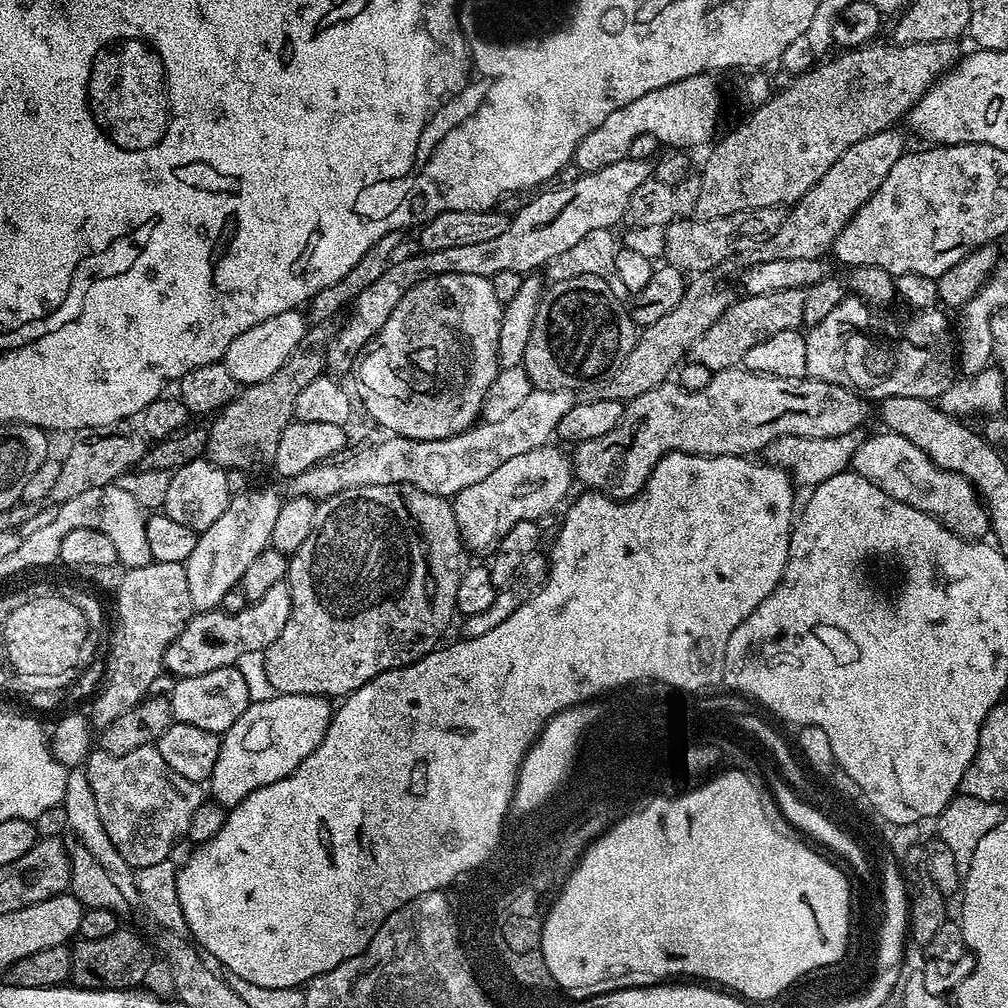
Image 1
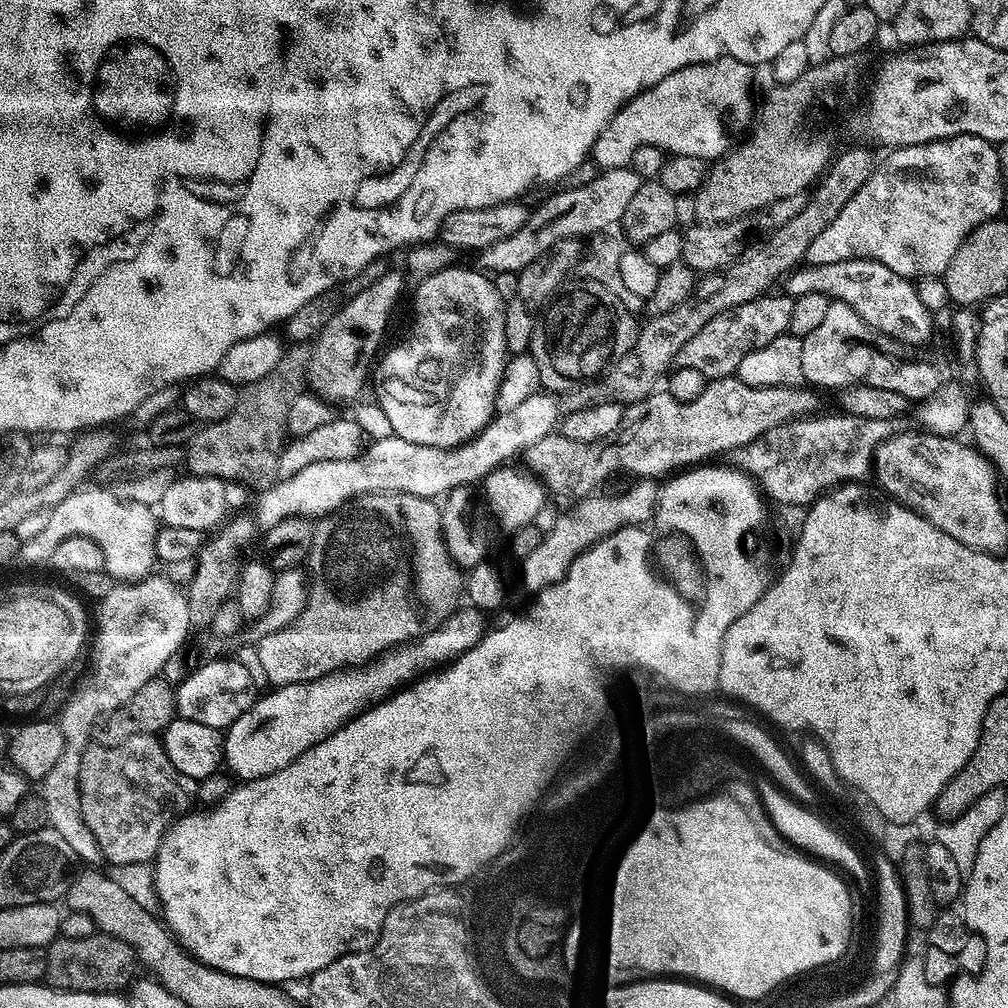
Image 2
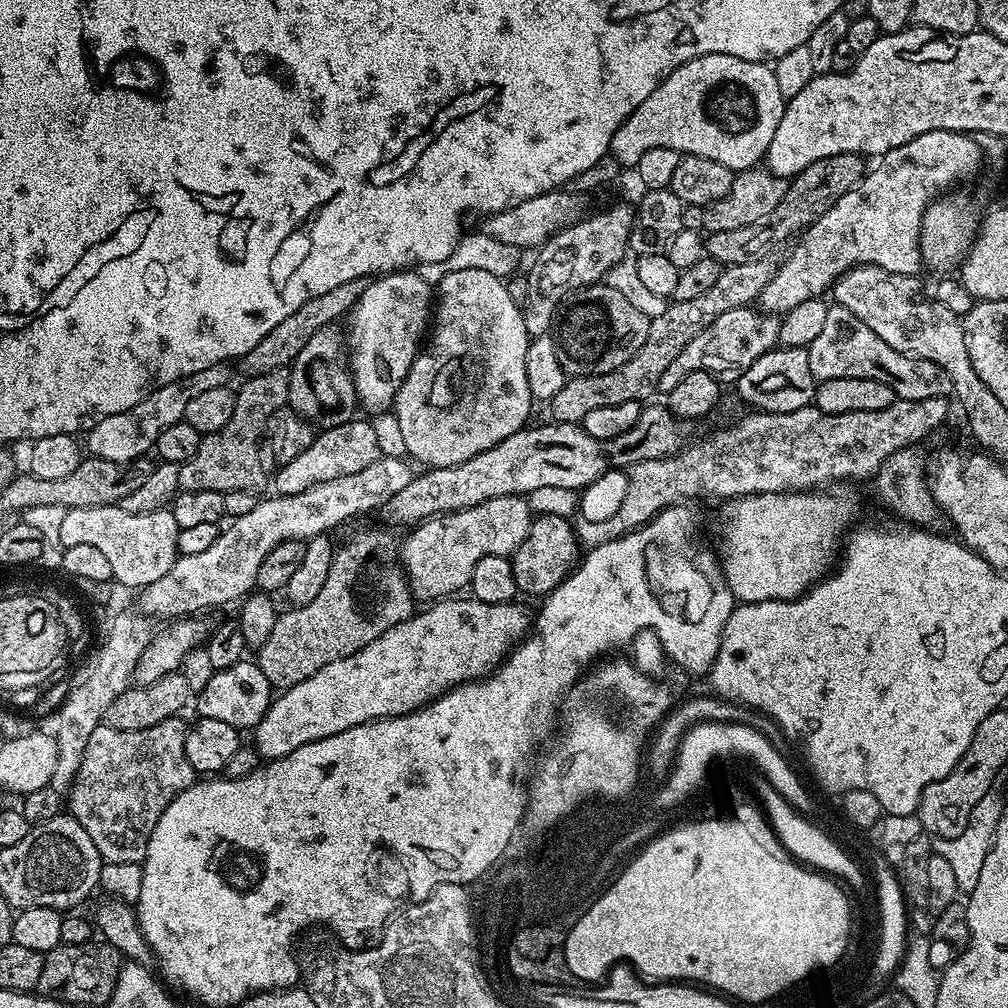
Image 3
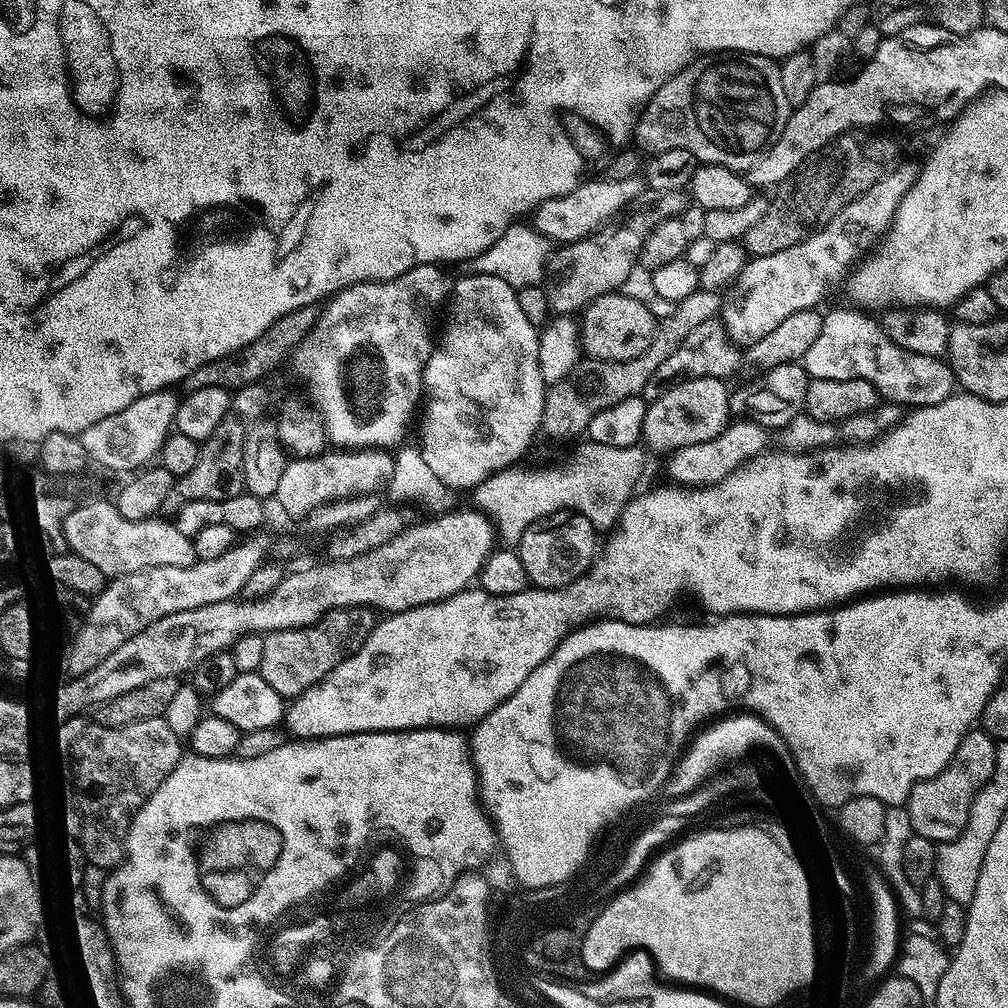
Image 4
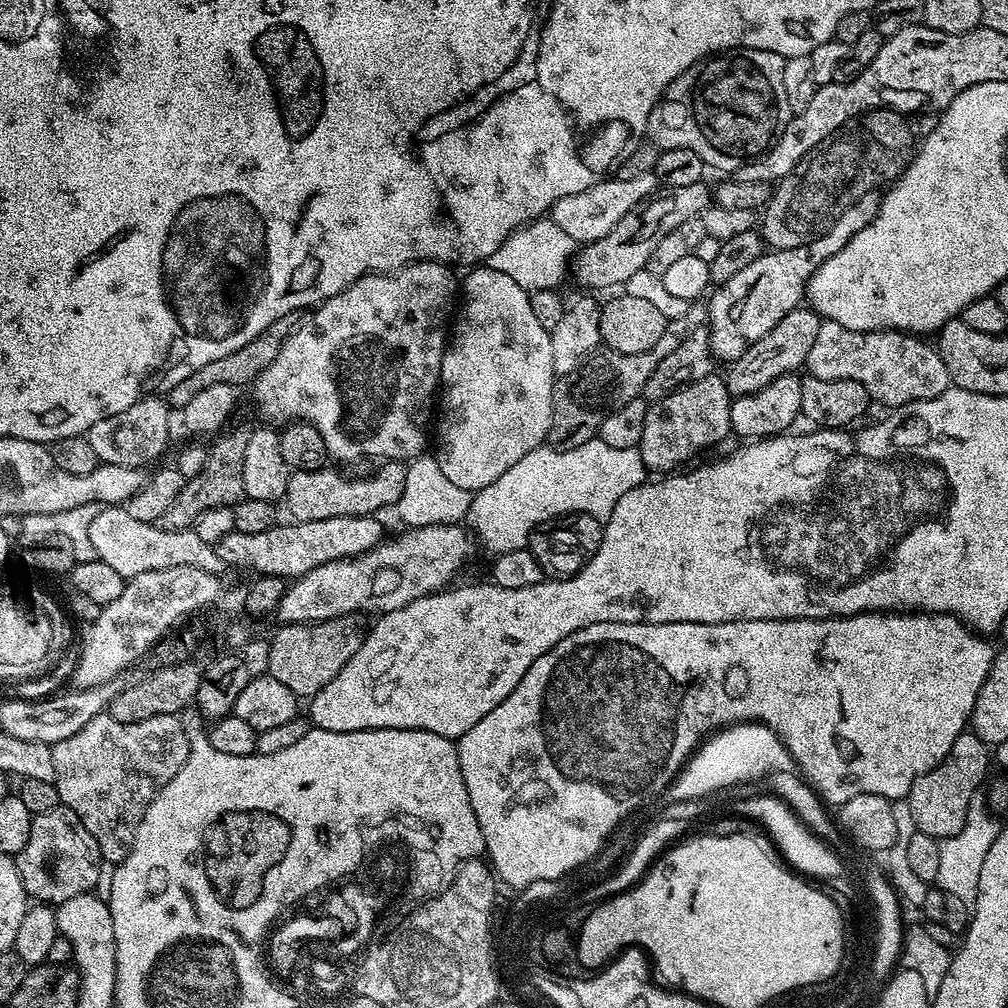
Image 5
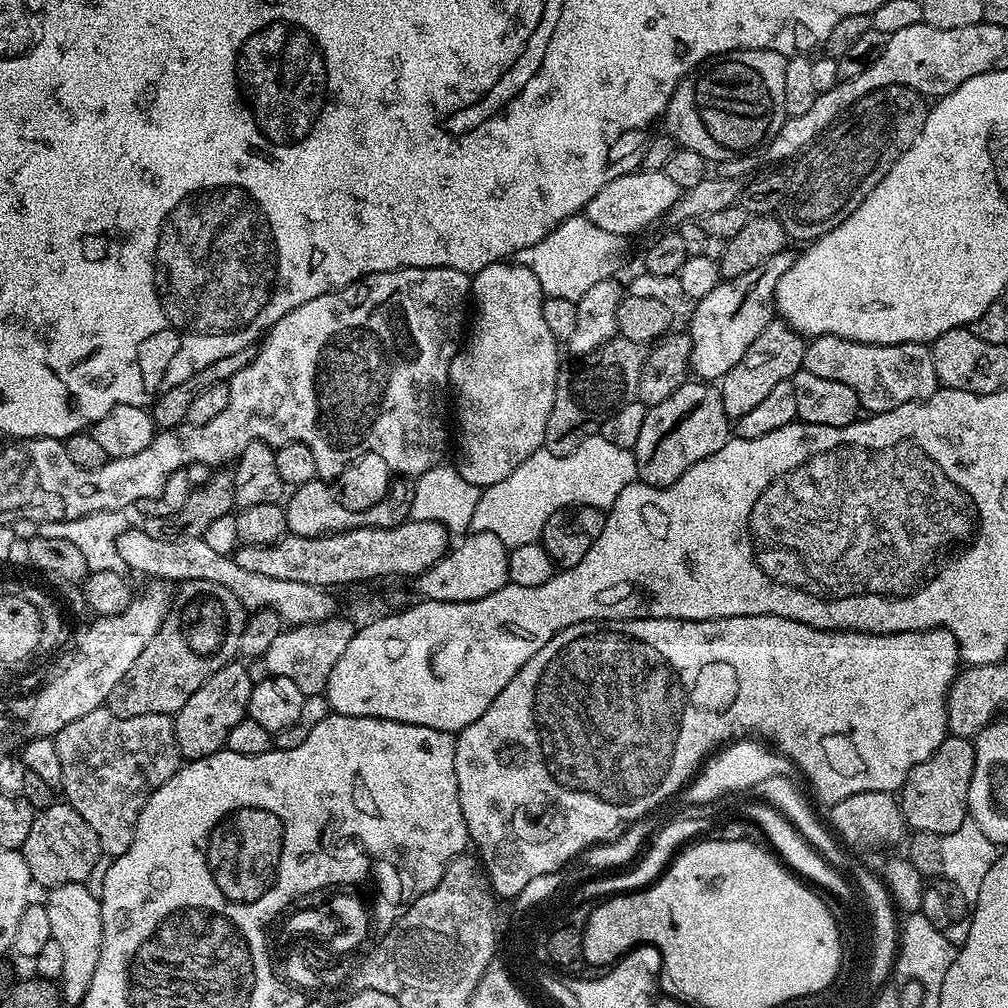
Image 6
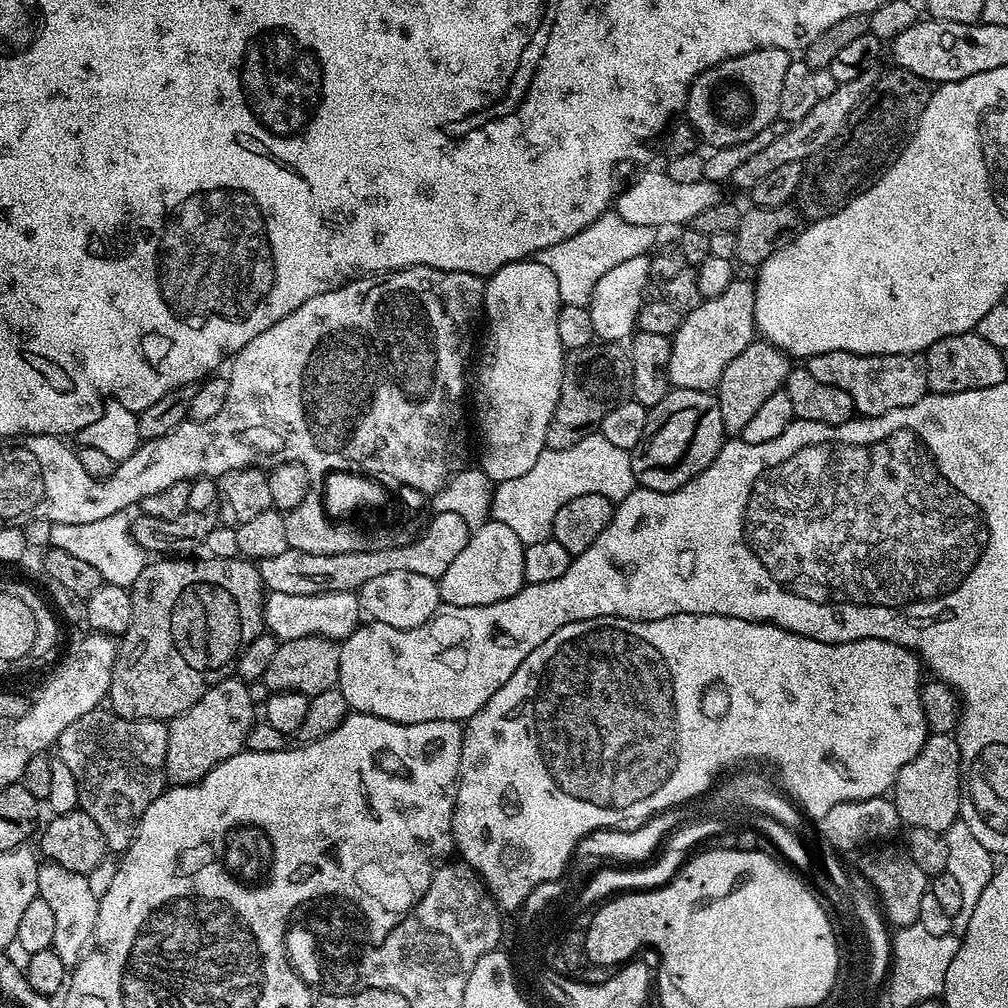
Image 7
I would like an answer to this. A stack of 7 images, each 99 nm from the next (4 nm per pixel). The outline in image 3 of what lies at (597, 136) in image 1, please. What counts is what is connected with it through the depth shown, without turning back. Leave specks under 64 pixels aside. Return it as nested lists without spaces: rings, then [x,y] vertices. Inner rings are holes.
[[[706,54],[705,56],[699,56],[682,66],[678,66],[657,86],[654,94],[650,94],[650,98],[646,98],[646,102],[642,102],[642,106],[638,106],[638,110],[634,110],[634,114],[630,114],[630,118],[626,118],[626,122],[622,122],[622,126],[618,126],[618,130],[612,139],[610,155],[620,163],[621,169],[632,170],[635,169],[638,158],[642,158],[642,154],[646,154],[646,150],[669,148],[685,156],[714,158],[714,162],[722,162],[722,166],[731,168],[733,173],[743,172],[746,168],[757,167],[763,161],[766,153],[768,153],[770,141],[774,138],[774,130],[778,130],[778,122],[782,122],[785,103],[786,97],[782,94],[782,90],[778,90],[776,73],[767,63],[758,60],[747,60],[746,58],[734,58],[730,54]]]

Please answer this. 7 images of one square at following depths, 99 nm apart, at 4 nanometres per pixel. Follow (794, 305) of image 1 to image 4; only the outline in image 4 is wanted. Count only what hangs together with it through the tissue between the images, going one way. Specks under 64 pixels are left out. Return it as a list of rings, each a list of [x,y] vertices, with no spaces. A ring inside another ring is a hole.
[[[723,319],[707,320],[702,322],[702,326],[697,326],[695,330],[670,354],[670,358],[664,359],[662,366],[650,374],[650,382],[646,382],[642,393],[645,401],[651,402],[662,398],[666,390],[670,390],[675,384],[681,384],[694,378],[718,378],[727,381],[728,376],[732,376],[742,364],[742,348],[733,340],[728,332],[727,326],[724,325]]]

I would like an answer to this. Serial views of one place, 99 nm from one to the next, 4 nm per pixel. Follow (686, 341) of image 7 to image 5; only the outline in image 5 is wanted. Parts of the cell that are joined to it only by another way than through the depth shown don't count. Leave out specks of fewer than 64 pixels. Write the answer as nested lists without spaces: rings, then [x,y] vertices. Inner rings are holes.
[[[879,191],[862,194],[862,198],[854,202],[854,206],[850,206],[850,210],[846,210],[846,214],[842,214],[834,226],[830,226],[825,236],[790,250],[778,248],[765,251],[763,256],[750,262],[746,270],[734,274],[730,282],[719,285],[715,289],[716,293],[713,291],[706,300],[708,346],[717,361],[731,362],[742,358],[742,354],[746,354],[746,350],[754,346],[758,338],[766,338],[766,334],[770,334],[770,330],[774,330],[774,326],[778,326],[778,322],[782,322],[790,310],[801,307],[808,279],[820,269],[822,262],[838,254],[838,250],[842,250],[842,246],[846,246],[846,242],[850,242],[858,230],[865,228],[874,219],[880,209],[881,199]]]

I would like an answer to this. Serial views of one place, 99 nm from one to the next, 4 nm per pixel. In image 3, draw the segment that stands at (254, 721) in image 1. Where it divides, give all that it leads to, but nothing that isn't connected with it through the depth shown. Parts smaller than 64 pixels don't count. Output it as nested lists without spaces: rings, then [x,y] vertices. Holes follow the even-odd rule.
[[[441,598],[428,608],[425,612],[417,611],[408,620],[403,620],[398,626],[394,626],[390,630],[386,630],[386,634],[382,634],[378,638],[374,638],[374,642],[370,642],[370,646],[366,646],[358,654],[350,654],[350,658],[338,658],[338,662],[330,662],[326,666],[322,666],[322,670],[318,670],[318,674],[314,674],[310,678],[306,678],[306,682],[298,682],[293,688],[283,689],[273,699],[272,705],[268,707],[268,713],[262,718],[262,722],[257,724],[254,729],[256,741],[254,747],[265,761],[280,760],[283,756],[289,756],[294,750],[298,750],[298,746],[306,746],[315,740],[322,738],[330,738],[334,734],[342,734],[346,730],[350,730],[359,724],[367,724],[370,720],[386,720],[390,716],[402,716],[409,712],[417,712],[419,708],[423,708],[425,704],[430,704],[437,700],[444,693],[452,688],[457,688],[459,684],[466,684],[470,680],[478,680],[486,676],[492,675],[497,668],[503,664],[508,653],[523,641],[524,637],[530,632],[530,612],[520,605],[520,602],[510,604],[491,604],[490,602],[482,602],[481,600],[473,600],[465,598],[465,600],[456,600],[460,598]]]

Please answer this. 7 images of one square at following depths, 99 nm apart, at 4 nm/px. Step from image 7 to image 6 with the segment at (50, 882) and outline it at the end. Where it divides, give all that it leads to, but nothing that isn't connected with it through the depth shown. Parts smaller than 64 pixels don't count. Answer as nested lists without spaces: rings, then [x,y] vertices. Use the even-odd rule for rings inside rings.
[[[87,883],[63,884],[47,893],[44,904],[47,917],[50,918],[50,934],[63,949],[63,967],[58,984],[59,993],[65,1005],[79,1006],[90,990],[94,970],[98,970],[98,958],[102,950],[104,923],[100,898],[90,894]]]

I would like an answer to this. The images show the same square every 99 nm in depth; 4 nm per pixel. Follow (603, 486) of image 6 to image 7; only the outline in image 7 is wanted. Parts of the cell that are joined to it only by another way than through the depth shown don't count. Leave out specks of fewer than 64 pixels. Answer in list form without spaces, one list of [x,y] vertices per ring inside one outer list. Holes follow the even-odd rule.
[[[599,432],[589,433],[582,442],[567,447],[566,450],[545,448],[538,456],[538,461],[534,462],[533,469],[526,471],[519,478],[507,479],[506,482],[497,485],[492,498],[491,517],[502,522],[504,526],[509,526],[510,530],[513,530],[519,540],[527,546],[551,537],[554,516],[571,499],[582,497],[584,494],[602,494],[603,497],[617,504],[625,500],[635,487],[637,482],[633,474],[631,453],[611,445]]]

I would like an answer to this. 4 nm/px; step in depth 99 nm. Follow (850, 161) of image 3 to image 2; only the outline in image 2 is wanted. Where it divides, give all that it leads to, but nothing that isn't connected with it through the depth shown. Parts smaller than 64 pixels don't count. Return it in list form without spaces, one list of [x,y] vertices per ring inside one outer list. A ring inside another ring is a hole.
[[[799,192],[790,198],[782,198],[778,202],[774,202],[768,208],[763,208],[761,212],[752,212],[749,216],[741,216],[739,220],[731,220],[725,224],[702,224],[697,222],[683,233],[683,263],[690,265],[697,274],[716,271],[716,273],[719,273],[745,251],[745,249],[743,250],[744,239],[751,232],[764,232],[763,234],[775,232],[776,229],[786,226],[786,222],[790,222],[790,218],[802,214],[802,210],[808,205],[808,202],[809,197],[804,192]]]

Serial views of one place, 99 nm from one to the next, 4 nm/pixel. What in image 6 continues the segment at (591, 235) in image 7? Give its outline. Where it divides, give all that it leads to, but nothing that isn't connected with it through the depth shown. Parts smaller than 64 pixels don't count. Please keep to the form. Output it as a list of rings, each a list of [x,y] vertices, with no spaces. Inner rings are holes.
[[[577,214],[563,220],[546,238],[542,238],[534,246],[517,252],[515,263],[524,265],[538,278],[545,297],[580,300],[590,286],[600,280],[609,279],[616,268],[616,255],[620,252],[621,237],[615,236],[610,230],[602,230],[588,220],[587,215]]]

